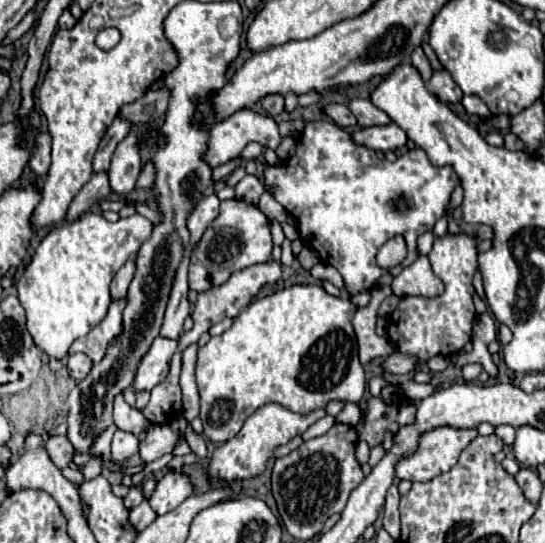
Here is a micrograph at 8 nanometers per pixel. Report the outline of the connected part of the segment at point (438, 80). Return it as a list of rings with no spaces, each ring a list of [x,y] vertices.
[[[445,69],[433,73],[431,81],[427,83],[427,89],[443,103],[459,103],[463,97],[459,85],[453,81],[453,77]]]

